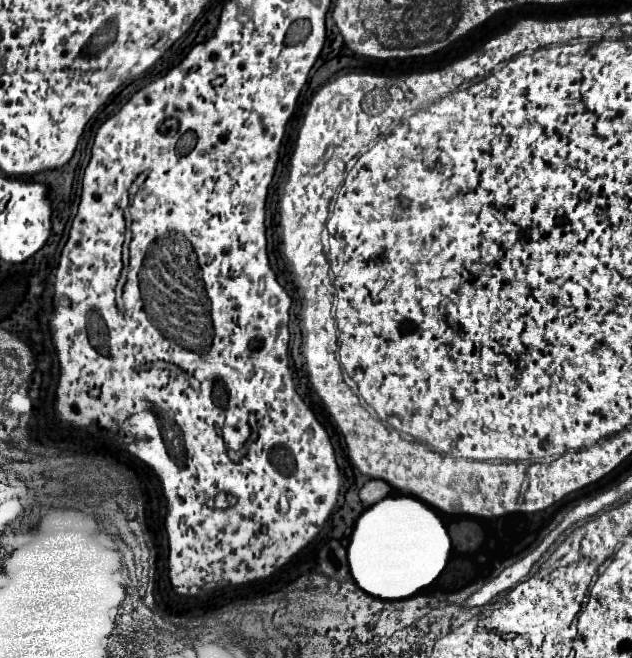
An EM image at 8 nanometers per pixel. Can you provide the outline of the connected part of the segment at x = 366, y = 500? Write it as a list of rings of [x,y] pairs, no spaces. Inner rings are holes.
[[[369,480],[365,482],[365,486],[359,490],[359,498],[361,502],[369,508],[373,504],[377,504],[379,500],[383,500],[385,496],[391,494],[391,486],[385,480]]]

